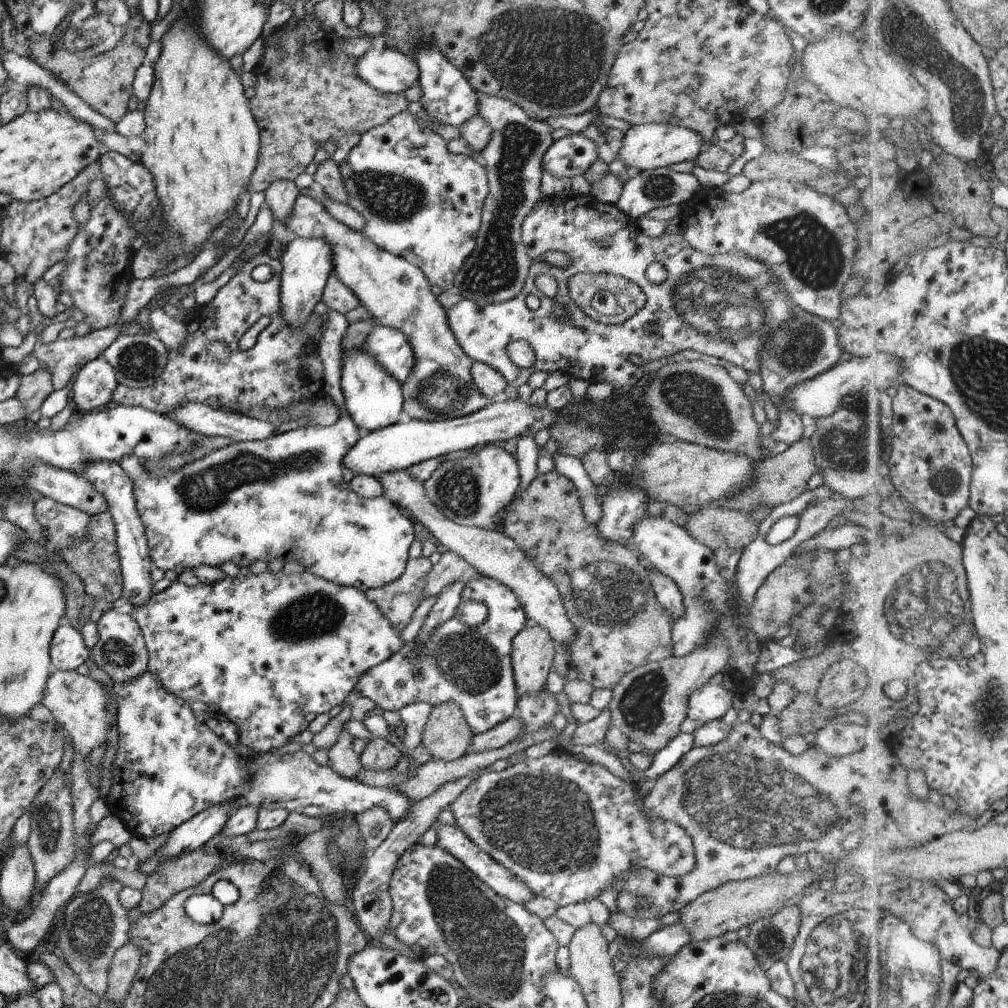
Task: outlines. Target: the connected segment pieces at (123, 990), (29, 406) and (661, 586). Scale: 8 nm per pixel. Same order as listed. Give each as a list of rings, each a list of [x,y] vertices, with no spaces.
[[[129,940],[114,952],[106,974],[107,990],[103,996],[107,1004],[119,1005],[124,999],[140,965],[140,956],[138,946]]]
[[[37,369],[32,374],[20,375],[14,397],[24,408],[23,420],[26,420],[31,412],[35,412],[41,407],[41,403],[51,394],[51,391],[53,391],[53,387],[49,373],[43,369]]]
[[[648,568],[646,572],[655,600],[665,612],[669,612],[672,620],[679,618],[683,614],[684,606],[677,585],[657,569]]]

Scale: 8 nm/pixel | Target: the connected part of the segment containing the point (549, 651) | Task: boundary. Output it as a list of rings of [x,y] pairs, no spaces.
[[[537,624],[523,627],[512,638],[510,661],[517,697],[543,688],[553,660],[553,641]]]

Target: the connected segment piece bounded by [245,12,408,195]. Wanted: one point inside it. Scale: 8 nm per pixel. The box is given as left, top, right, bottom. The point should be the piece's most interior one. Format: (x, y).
(307, 91)

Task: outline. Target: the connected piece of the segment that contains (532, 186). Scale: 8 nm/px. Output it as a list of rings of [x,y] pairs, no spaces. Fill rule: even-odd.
[[[480,93],[477,115],[492,130],[489,142],[480,152],[488,191],[483,199],[473,250],[453,277],[452,288],[463,299],[484,305],[509,300],[522,288],[530,258],[520,241],[520,226],[541,197],[539,183],[543,170],[540,162],[554,140],[549,135],[553,128],[545,121],[530,119],[520,106],[509,99]]]

